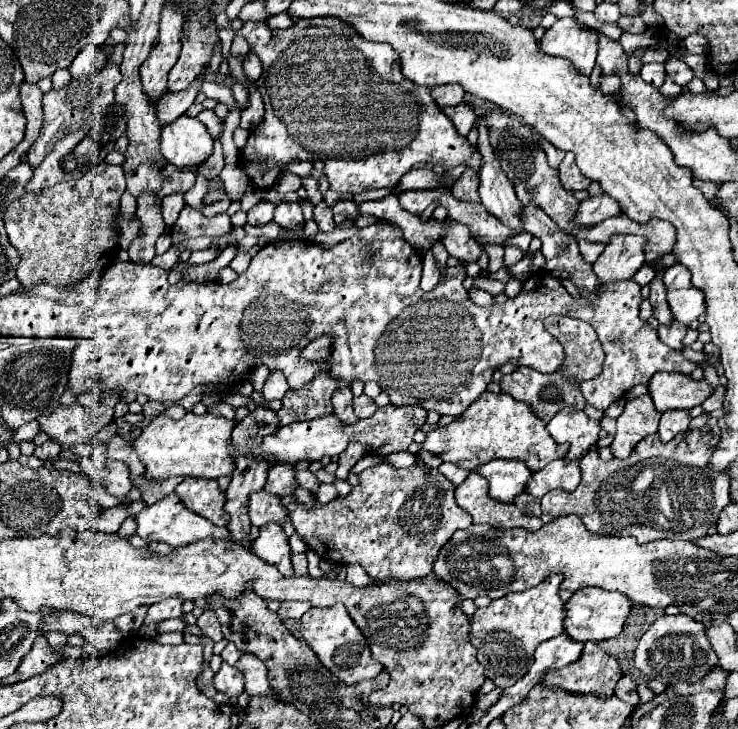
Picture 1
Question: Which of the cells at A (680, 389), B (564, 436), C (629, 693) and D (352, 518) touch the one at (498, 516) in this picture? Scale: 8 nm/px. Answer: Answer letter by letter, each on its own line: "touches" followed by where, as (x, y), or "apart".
A: apart
B: apart
C: apart
D: touches (460, 506)

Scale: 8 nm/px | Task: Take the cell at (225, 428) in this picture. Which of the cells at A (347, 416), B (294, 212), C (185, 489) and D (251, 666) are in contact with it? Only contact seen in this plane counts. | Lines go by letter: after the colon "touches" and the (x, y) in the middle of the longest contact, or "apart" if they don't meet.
A: apart
B: apart
C: touches (200, 477)
D: apart

